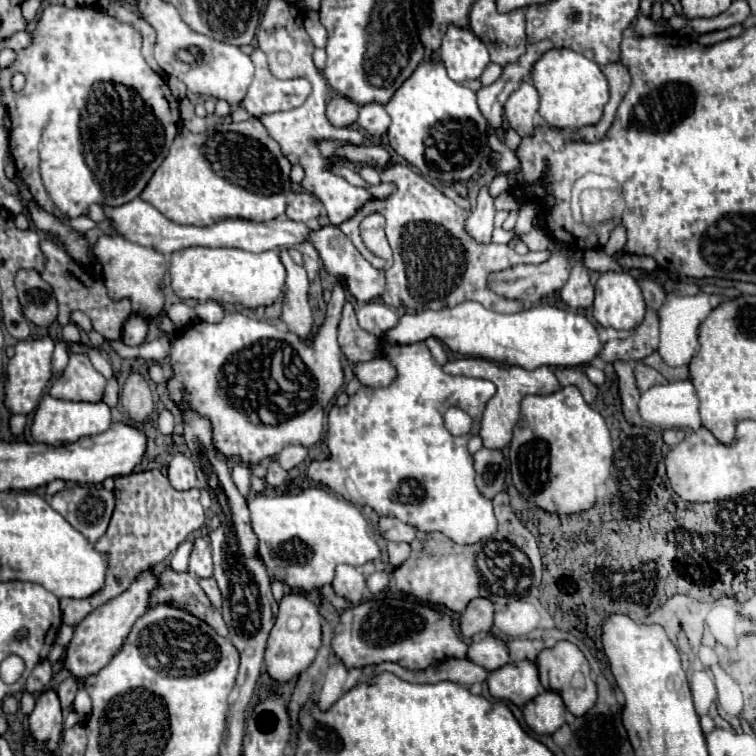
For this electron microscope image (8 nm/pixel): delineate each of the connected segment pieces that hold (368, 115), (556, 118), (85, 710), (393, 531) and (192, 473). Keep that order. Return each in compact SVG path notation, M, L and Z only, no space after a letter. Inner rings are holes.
M366 103L364 107L360 107L358 125L370 135L382 135L390 125L390 117L384 107L380 107L380 103Z
M550 49L532 67L532 85L540 95L538 113L556 129L580 129L594 125L608 103L608 81L600 67L572 49Z
M80 687L76 693L76 697L73 703L74 710L81 715L83 720L86 720L88 715L92 710L92 703L91 699L84 689L84 687Z
M380 517L378 531L388 541L406 541L406 543L412 543L412 539L416 537L416 529L412 525L408 525L408 523L402 523L396 517Z
M176 453L168 465L168 479L172 483L172 487L184 491L184 489L192 489L196 487L196 469L194 463L184 455L184 453Z

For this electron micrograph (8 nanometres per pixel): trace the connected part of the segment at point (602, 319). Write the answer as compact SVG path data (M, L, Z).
M608 271L598 277L594 319L602 327L612 327L618 331L634 329L642 323L644 313L644 297L636 279L630 273Z

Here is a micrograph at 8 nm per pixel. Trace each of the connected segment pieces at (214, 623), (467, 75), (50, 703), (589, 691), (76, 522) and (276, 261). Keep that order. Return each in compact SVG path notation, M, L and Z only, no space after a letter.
M172 569L160 573L160 587L152 593L150 607L166 601L206 621L218 635L228 635L228 627L222 621L220 611L216 607L210 607L210 599L190 573L176 573Z
M450 25L440 47L448 77L456 83L478 79L490 61L486 45L466 27Z
M54 689L40 693L34 711L30 713L30 733L32 737L46 745L48 751L54 751L62 735L62 707Z
M558 641L556 645L544 649L538 655L538 671L540 671L542 687L548 691L556 691L564 699L564 703L572 715L582 717L594 707L596 683L590 679L590 665L588 665L584 653L574 643Z
M74 485L56 493L50 505L74 529L96 543L108 529L114 511L114 493L102 485Z
M188 247L170 255L170 287L182 299L220 301L230 305L244 305L250 309L272 305L282 293L286 271L276 251L250 253L240 249L208 249Z

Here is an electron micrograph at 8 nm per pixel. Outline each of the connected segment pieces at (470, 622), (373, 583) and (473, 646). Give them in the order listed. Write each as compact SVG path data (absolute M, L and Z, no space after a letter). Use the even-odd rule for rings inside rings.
M478 597L468 603L460 615L460 631L464 637L474 637L476 633L488 633L494 623L494 603L490 599Z
M376 571L366 579L366 587L370 593L378 595L380 591L384 591L388 587L388 571Z
M492 633L476 639L468 647L468 659L482 665L486 671L500 669L510 661L508 645L502 637L496 637Z

